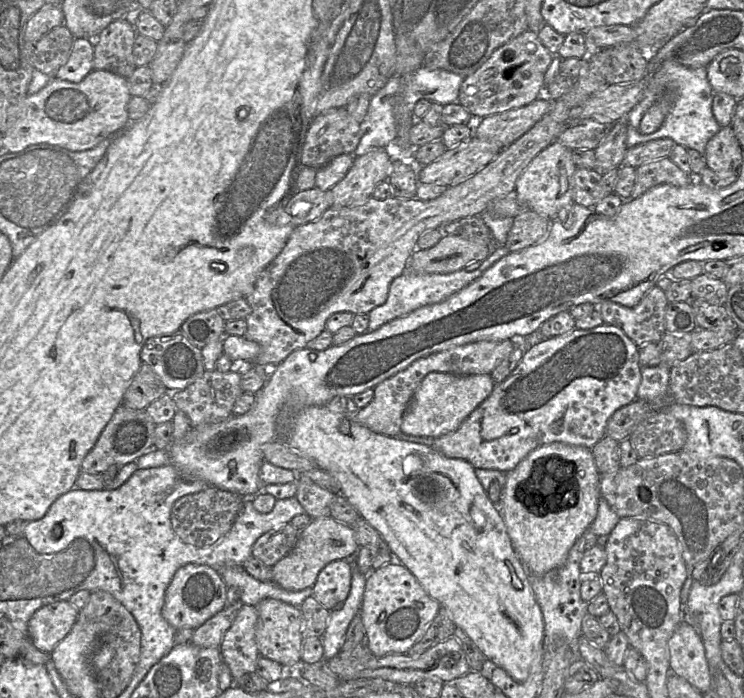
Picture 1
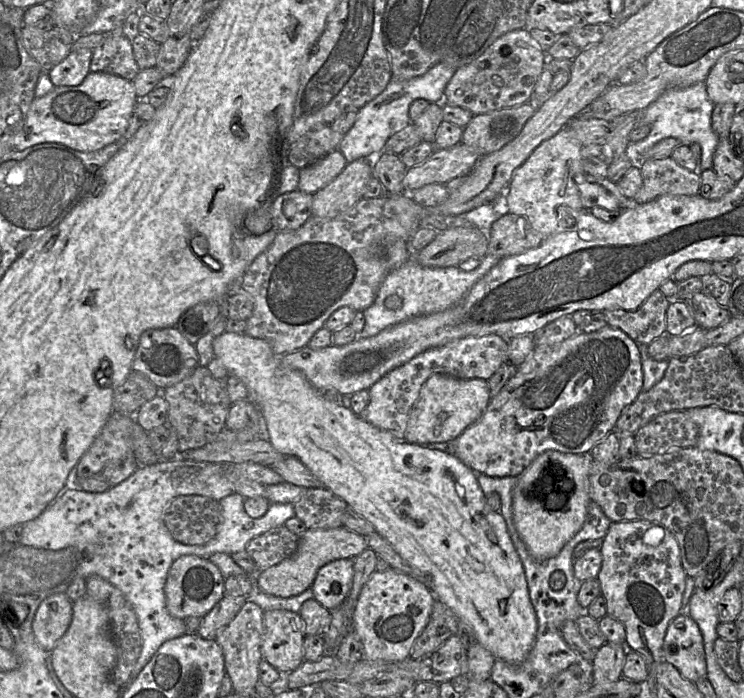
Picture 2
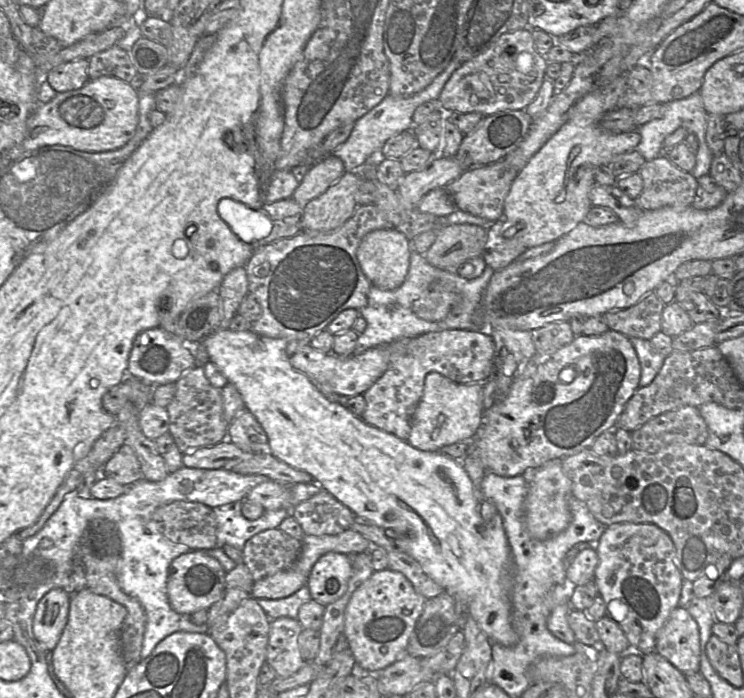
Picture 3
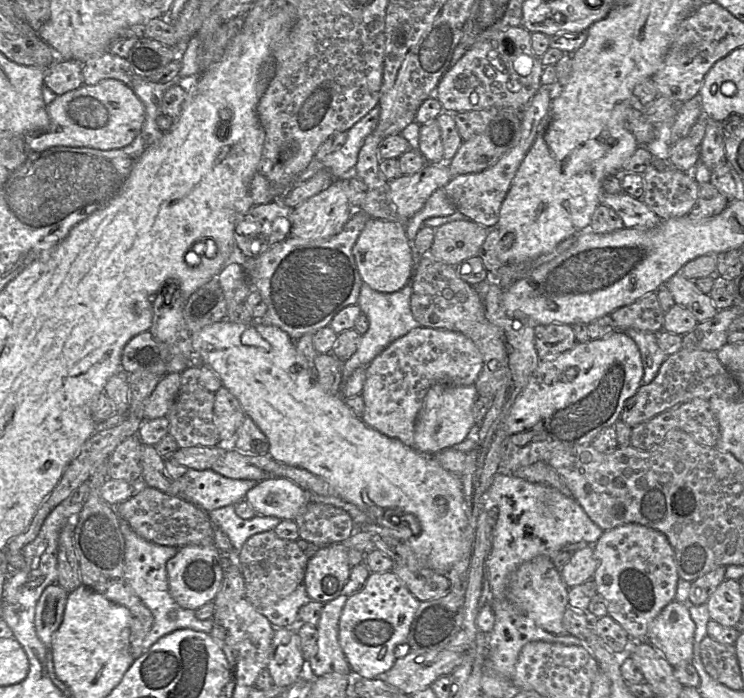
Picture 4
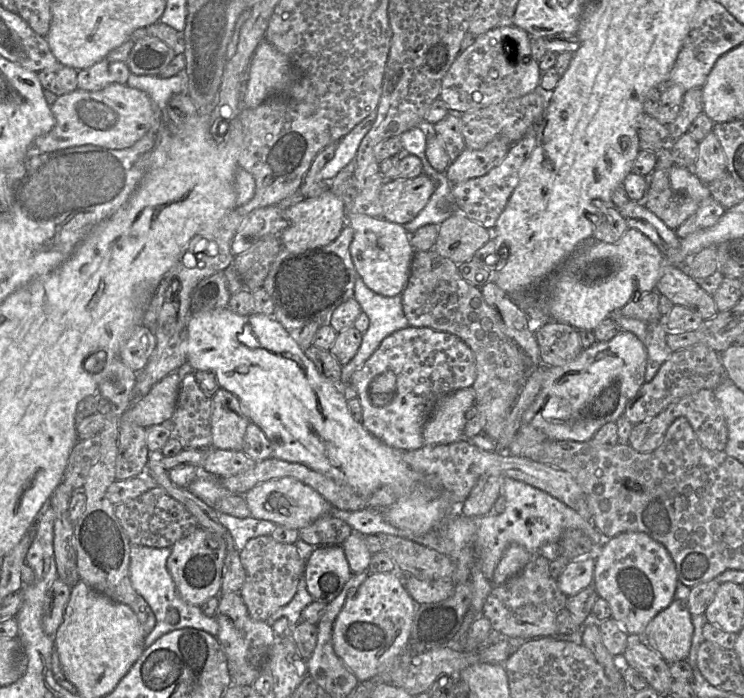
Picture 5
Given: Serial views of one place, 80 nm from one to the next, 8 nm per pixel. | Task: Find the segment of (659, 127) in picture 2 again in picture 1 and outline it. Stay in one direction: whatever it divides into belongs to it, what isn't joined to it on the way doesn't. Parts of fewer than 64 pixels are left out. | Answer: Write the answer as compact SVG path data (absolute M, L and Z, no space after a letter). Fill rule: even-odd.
M672 60L662 62L655 72L650 75L646 73L644 95L639 103L625 116L625 121L628 124L626 138L628 149L652 140L670 138L676 144L680 144L687 149L695 149L704 156L708 141L721 128L712 111L714 94L715 92L707 78L707 66L691 68ZM664 96L670 98L670 110L661 127L651 134L640 133L638 127L644 114Z

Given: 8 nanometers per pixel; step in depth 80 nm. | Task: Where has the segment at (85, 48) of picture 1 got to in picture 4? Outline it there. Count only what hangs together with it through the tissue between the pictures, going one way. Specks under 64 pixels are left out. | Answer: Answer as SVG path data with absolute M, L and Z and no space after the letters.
M56 60L44 76L44 85L57 96L83 85L83 64L75 60Z

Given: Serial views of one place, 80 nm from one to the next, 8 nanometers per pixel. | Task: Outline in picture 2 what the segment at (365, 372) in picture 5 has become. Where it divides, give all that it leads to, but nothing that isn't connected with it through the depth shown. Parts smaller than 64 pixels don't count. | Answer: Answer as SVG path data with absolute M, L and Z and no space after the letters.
M498 335L465 337L418 354L386 373L368 389L369 403L361 417L368 423L389 431L396 438L404 439L410 411L419 397L422 385L431 375L488 380L507 360L507 341L507 338Z

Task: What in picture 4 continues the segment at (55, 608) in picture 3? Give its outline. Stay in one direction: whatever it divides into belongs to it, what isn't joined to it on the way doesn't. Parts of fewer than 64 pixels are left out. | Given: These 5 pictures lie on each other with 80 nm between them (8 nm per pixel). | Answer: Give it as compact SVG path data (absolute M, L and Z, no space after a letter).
M53 583L45 588L37 602L35 610L36 633L48 649L52 643L53 634L63 621L68 594L58 583Z

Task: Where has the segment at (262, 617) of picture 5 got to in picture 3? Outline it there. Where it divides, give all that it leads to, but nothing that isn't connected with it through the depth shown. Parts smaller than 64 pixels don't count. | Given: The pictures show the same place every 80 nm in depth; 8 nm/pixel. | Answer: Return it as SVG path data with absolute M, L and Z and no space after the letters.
M278 527L255 534L242 549L243 563L252 574L254 582L290 568L298 559L301 541Z

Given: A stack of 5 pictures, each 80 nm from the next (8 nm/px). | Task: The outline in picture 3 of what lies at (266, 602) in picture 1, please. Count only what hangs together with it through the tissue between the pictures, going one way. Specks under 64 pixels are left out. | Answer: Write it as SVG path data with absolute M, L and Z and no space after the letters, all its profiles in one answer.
M297 618L270 619L266 663L274 669L277 677L289 677L305 663L298 644L302 630Z

